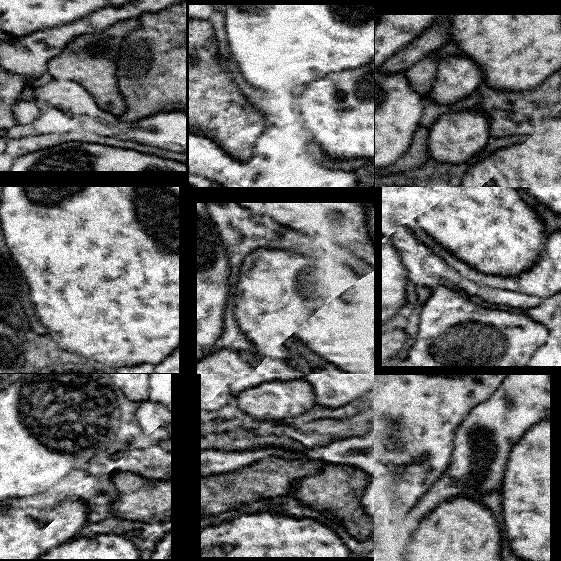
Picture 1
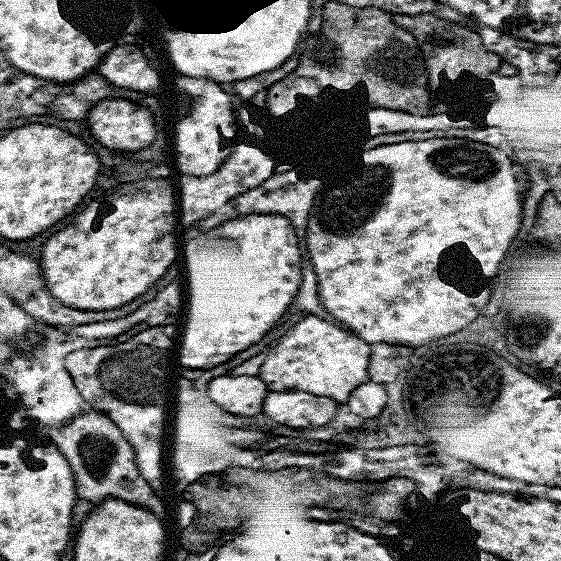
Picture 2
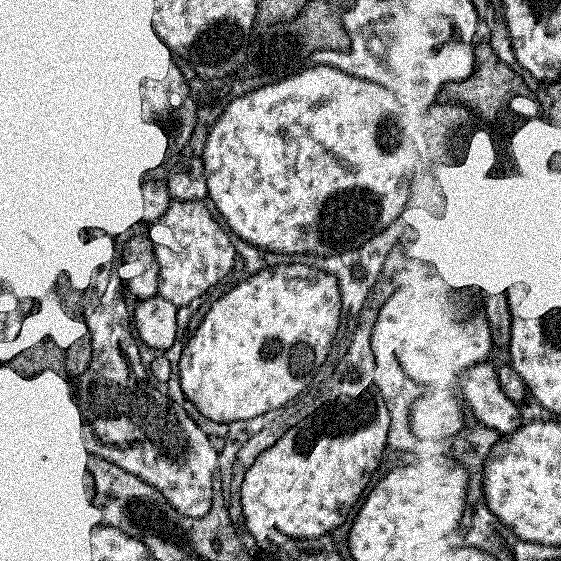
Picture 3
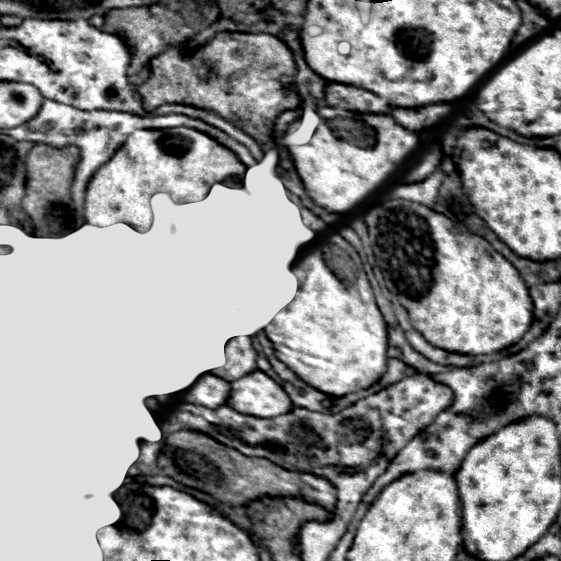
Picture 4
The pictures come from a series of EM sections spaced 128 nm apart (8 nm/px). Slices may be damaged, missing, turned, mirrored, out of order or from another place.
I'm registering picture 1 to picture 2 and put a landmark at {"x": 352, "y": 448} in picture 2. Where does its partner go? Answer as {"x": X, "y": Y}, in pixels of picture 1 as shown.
{"x": 225, "y": 440}

